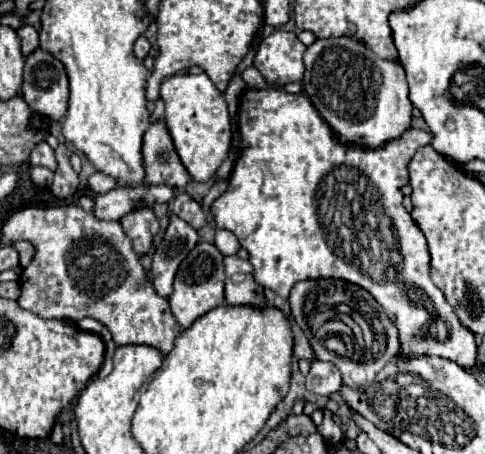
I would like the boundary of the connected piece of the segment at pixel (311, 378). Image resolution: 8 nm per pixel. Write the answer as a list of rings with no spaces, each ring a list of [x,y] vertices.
[[[312,361],[312,367],[306,375],[306,389],[316,393],[316,395],[334,395],[342,385],[342,375],[336,369],[336,365],[326,363],[326,361]]]

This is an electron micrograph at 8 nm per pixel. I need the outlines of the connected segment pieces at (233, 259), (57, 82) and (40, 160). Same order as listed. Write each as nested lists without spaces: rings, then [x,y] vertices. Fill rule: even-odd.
[[[236,255],[224,257],[226,267],[226,305],[250,305],[256,309],[266,309],[270,303],[264,295],[264,287],[254,281],[250,261],[244,261]]]
[[[36,49],[24,59],[22,95],[32,111],[60,119],[68,109],[68,77],[62,61]]]
[[[40,143],[32,149],[32,155],[30,155],[30,163],[32,165],[42,165],[42,167],[48,167],[48,169],[56,169],[56,159],[54,159],[54,149],[48,145],[48,143]]]

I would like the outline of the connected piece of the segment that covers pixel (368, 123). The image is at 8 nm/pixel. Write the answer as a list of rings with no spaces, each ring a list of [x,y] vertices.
[[[328,37],[316,39],[306,49],[304,65],[306,65],[306,73],[302,79],[304,93],[310,97],[312,105],[318,109],[324,121],[328,121],[330,129],[336,133],[340,141],[348,141],[348,145],[364,145],[374,149],[400,137],[400,133],[410,129],[414,105],[410,103],[406,73],[400,63],[380,59],[372,49],[364,47],[362,43],[350,37]]]

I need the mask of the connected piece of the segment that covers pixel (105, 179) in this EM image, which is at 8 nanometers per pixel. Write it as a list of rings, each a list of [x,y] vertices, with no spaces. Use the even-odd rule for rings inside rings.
[[[96,171],[96,173],[92,173],[92,175],[88,177],[88,187],[90,187],[94,193],[106,193],[106,191],[116,189],[118,185],[116,185],[116,179],[112,179],[112,177]]]

